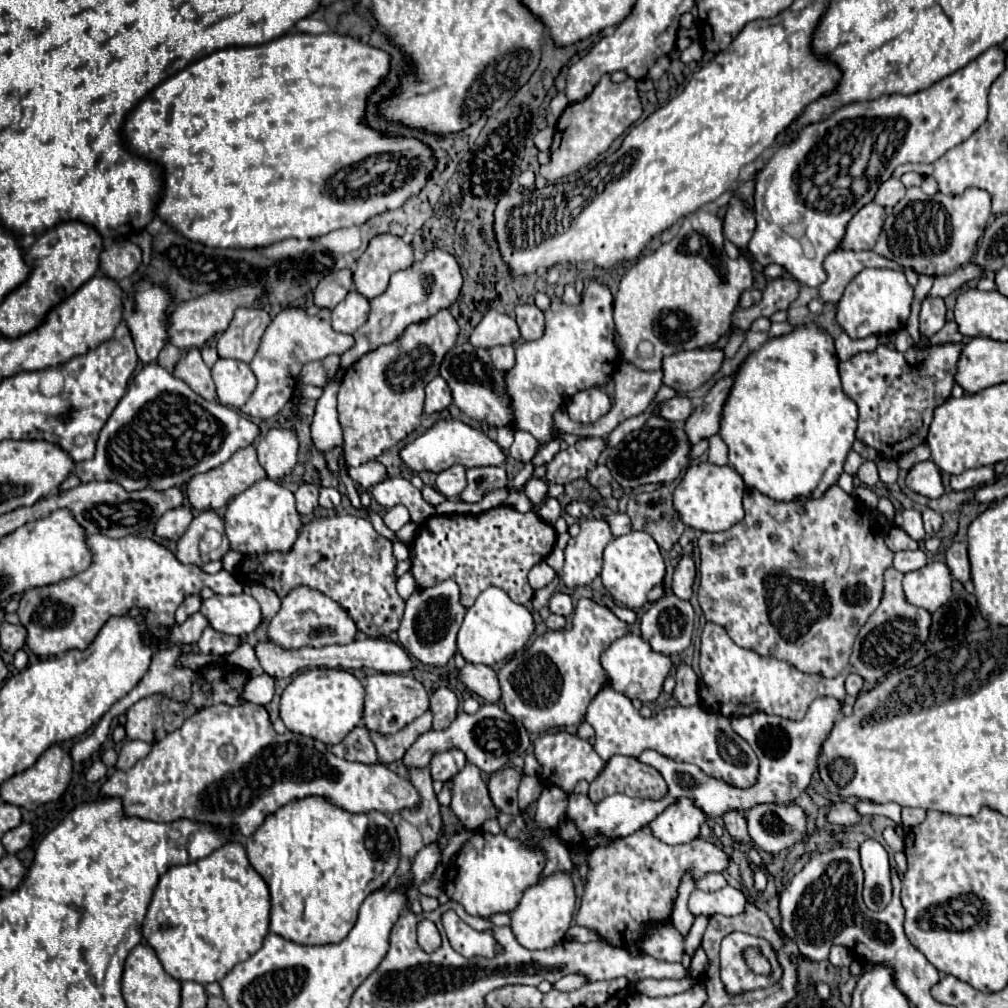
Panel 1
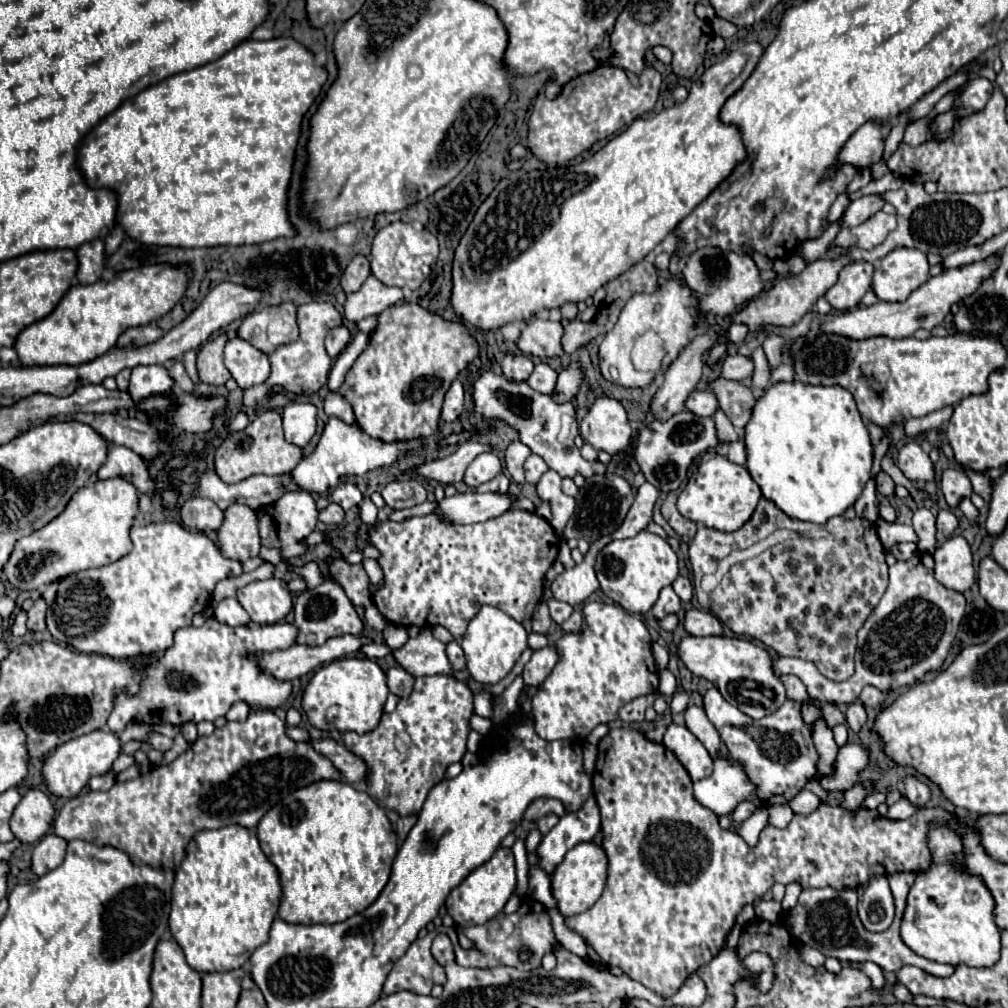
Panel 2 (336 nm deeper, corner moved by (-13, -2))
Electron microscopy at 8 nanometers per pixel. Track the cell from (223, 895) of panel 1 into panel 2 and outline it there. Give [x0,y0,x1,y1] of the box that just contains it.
[170,824,282,972]

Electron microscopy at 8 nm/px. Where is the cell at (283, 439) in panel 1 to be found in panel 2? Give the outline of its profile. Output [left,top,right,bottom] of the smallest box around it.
[284,402,316,446]

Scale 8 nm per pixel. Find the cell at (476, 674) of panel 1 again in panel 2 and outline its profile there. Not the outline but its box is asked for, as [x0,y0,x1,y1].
[524,644,560,686]

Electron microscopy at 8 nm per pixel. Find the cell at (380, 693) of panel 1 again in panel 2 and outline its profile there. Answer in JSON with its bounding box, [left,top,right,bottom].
[388,666,414,698]

